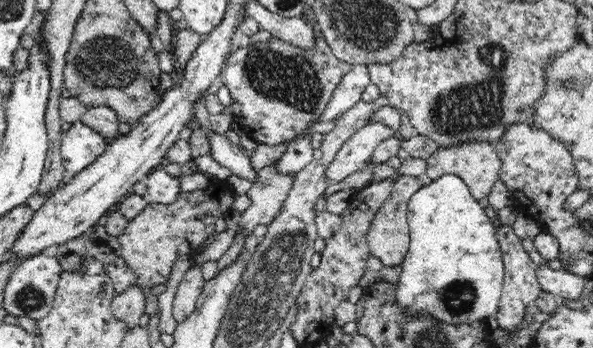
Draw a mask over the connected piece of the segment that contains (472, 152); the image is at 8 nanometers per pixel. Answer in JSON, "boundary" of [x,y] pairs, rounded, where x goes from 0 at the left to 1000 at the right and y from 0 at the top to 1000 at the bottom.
{"boundary":[[[779,411],[766,422],[742,422],[728,451],[718,457],[718,468],[717,497],[725,520],[742,514],[745,503],[769,503],[789,534],[803,578],[823,569],[843,509],[845,463],[833,414],[826,411]]]}

